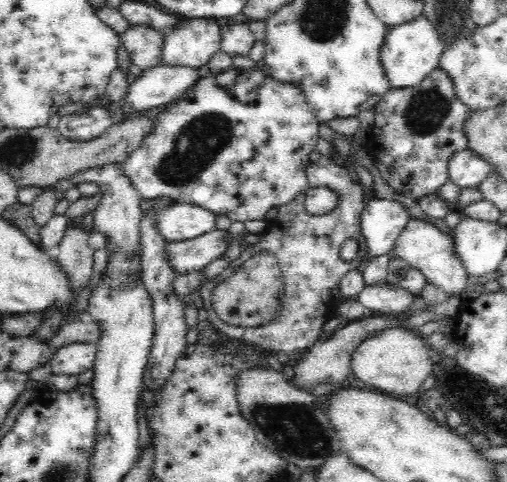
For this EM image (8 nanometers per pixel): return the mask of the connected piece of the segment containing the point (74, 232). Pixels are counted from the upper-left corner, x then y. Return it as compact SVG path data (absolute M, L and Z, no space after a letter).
M70 220L64 236L58 244L59 268L67 274L73 292L87 288L94 274L94 253L96 249L88 244L92 230L85 230Z

